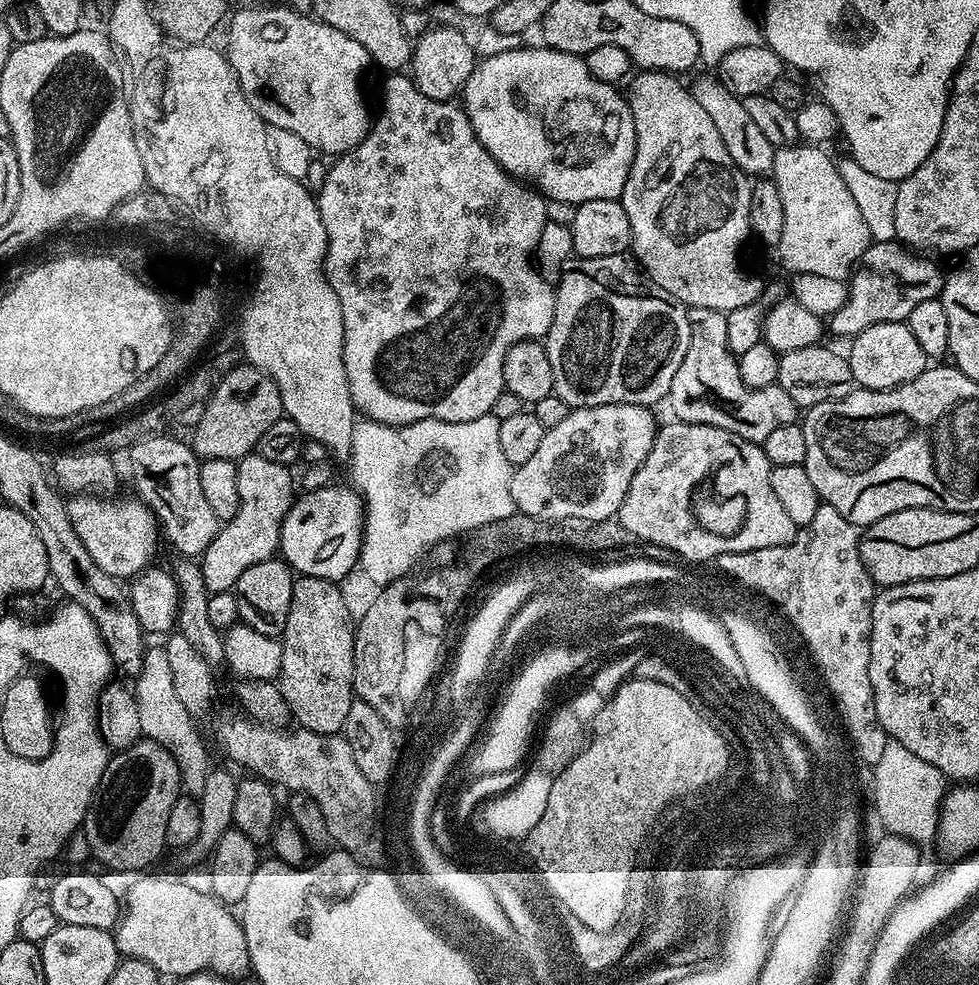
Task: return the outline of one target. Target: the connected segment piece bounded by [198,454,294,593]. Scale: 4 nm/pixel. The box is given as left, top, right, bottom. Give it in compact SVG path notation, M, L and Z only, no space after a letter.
M249 454L240 459L236 469L240 499L238 514L221 523L214 542L206 546L198 560L209 593L233 591L238 578L242 578L250 566L273 559L279 553L282 522L294 499L294 476L288 473L291 472L289 465L269 462L266 458Z

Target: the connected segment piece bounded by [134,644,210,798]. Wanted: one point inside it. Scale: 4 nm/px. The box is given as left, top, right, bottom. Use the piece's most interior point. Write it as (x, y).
(162, 717)

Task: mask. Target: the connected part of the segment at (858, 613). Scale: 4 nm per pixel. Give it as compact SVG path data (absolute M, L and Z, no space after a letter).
M821 503L814 519L803 525L786 546L722 554L720 562L732 575L775 596L791 612L792 620L807 636L816 660L820 660L820 669L840 700L861 756L874 766L882 758L890 737L882 722L878 722L874 690L870 686L872 603L878 588L860 557L860 537L857 525L846 522L834 506Z

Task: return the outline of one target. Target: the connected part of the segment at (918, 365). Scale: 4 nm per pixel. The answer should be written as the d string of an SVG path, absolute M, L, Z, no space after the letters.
M895 320L882 322L862 330L862 334L851 337L852 344L846 351L846 359L850 366L853 381L861 388L869 388L877 392L887 388L897 388L922 374L930 367L930 358L926 350L914 338L907 323Z

